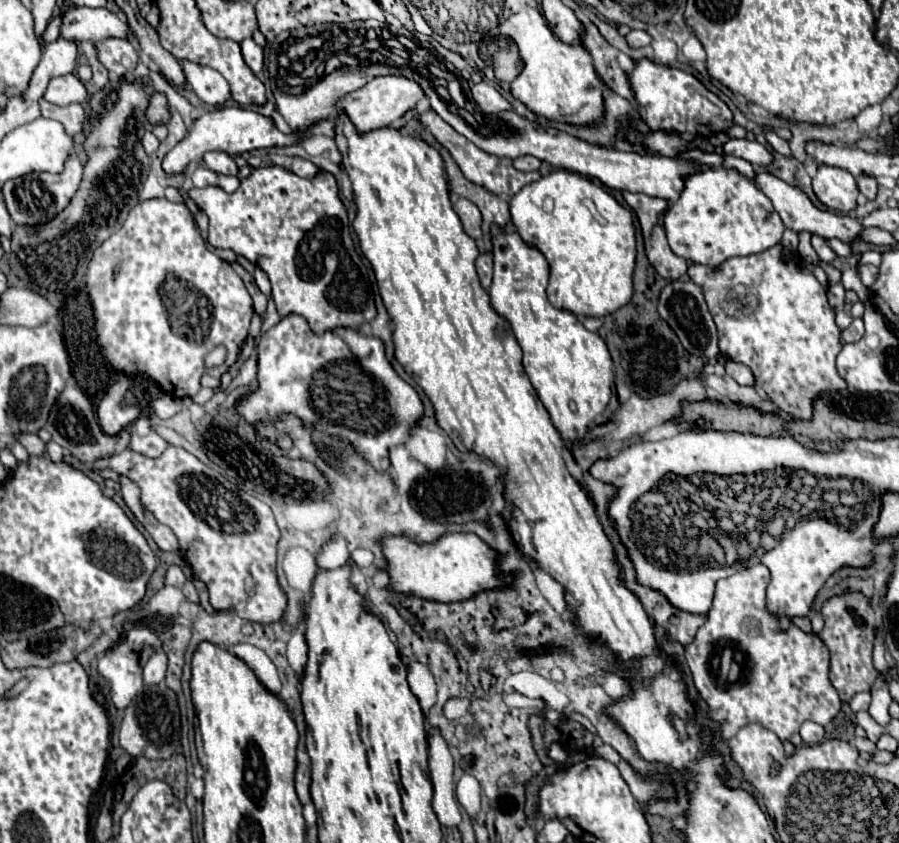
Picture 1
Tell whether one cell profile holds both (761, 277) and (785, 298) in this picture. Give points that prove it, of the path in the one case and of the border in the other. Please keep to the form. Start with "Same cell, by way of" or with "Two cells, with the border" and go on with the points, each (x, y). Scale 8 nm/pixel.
Same cell, by way of (772, 286)

